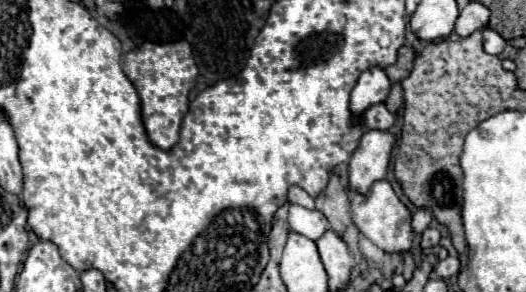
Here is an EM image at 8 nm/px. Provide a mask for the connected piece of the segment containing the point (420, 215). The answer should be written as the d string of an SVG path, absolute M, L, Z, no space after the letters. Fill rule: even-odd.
M425 208L417 210L413 214L413 232L423 232L431 224L431 220L433 220L433 214L429 210L425 210Z

